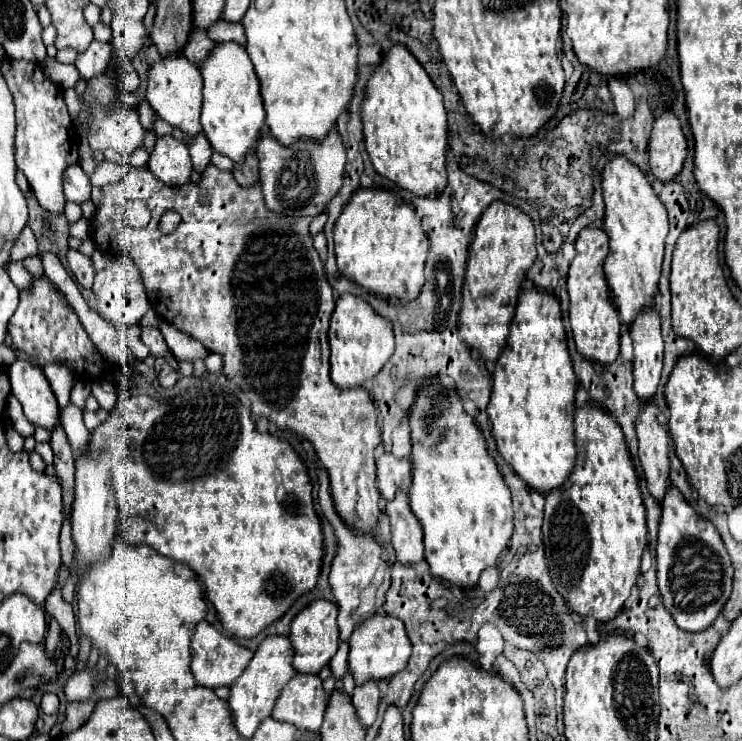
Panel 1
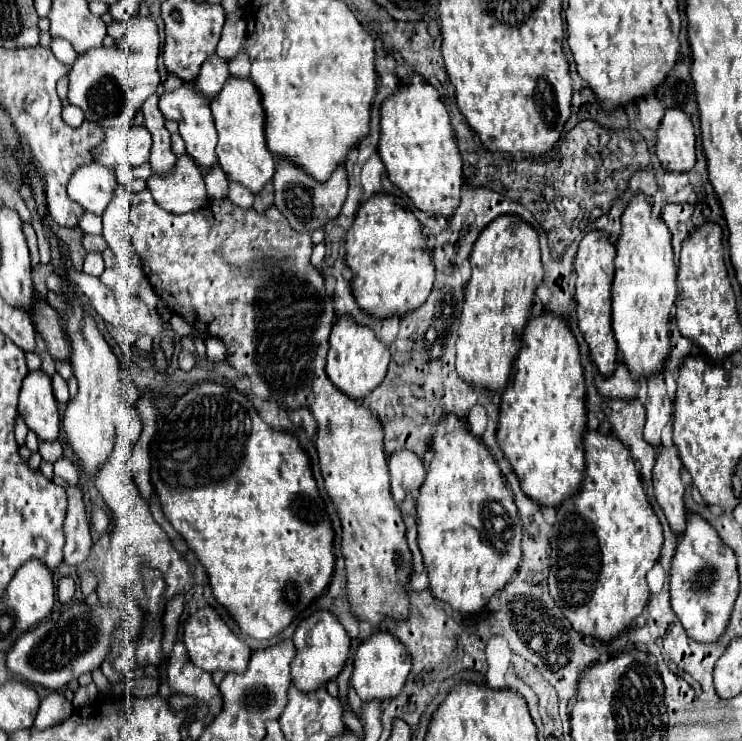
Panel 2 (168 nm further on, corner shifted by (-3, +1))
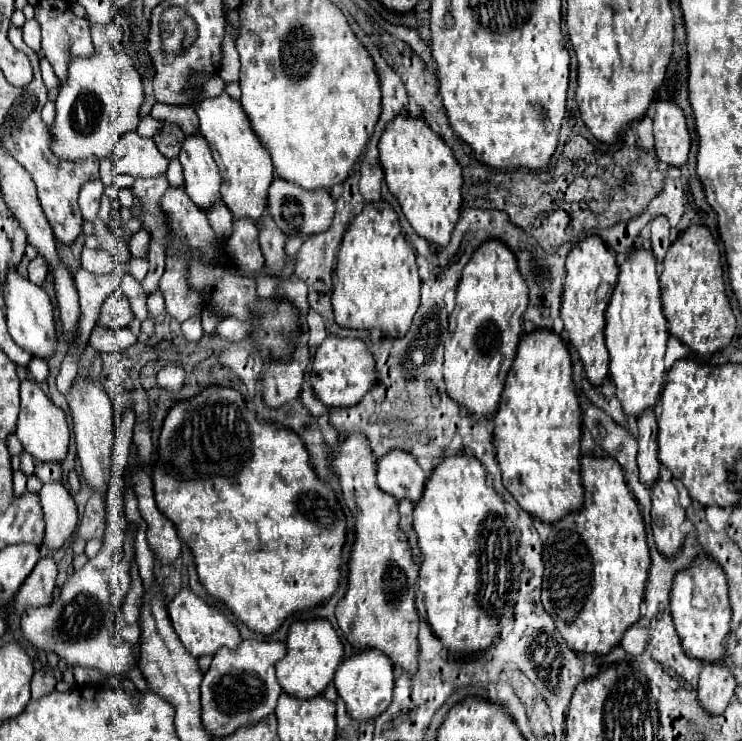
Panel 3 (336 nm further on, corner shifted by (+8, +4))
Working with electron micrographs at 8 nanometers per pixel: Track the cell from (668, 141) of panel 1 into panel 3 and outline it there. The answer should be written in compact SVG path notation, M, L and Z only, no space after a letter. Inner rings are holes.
M657 102L653 132L657 158L669 166L683 166L691 148L683 110L673 102Z

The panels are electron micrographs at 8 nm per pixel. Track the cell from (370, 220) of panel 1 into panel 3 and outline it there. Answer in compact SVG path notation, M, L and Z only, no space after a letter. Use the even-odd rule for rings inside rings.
M385 200L365 204L363 212L355 216L345 232L339 248L331 296L335 322L355 330L379 328L389 338L403 338L419 308L419 296L417 256L401 232L399 216Z

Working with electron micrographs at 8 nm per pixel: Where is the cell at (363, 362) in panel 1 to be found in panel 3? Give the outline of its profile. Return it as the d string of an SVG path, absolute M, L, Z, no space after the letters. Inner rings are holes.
M327 336L327 340L317 348L311 366L311 388L315 396L331 408L355 406L375 382L375 360L373 354L361 340Z

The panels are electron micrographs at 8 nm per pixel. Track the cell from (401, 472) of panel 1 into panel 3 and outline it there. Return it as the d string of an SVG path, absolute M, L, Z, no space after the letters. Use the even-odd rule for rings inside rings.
M393 450L389 452L387 456L383 456L379 462L377 462L377 486L395 496L397 500L411 500L411 502L417 502L425 490L425 484L427 484L427 476L425 472L419 468L417 460L409 454L409 452L399 452L399 450Z

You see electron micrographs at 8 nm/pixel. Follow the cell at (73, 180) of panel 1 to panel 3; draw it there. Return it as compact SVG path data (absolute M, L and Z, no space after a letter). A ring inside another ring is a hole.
M93 180L93 182L83 184L83 188L79 192L79 208L83 212L83 220L93 222L97 218L103 190L105 190L105 186L101 180Z

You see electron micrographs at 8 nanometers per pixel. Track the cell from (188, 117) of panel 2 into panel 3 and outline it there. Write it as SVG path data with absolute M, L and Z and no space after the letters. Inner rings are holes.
M201 134L185 136L179 152L179 162L185 174L185 192L201 210L211 210L221 202L221 174Z

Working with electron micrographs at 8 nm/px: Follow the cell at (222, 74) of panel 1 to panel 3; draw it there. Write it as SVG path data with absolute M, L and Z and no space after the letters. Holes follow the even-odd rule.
M221 94L217 98L205 98L197 106L197 116L201 120L199 132L207 140L223 178L221 184L223 202L237 220L249 218L257 226L261 226L261 220L267 210L267 196L269 196L267 190L273 182L273 164L265 144L259 140L257 134L253 134L245 110L229 94Z

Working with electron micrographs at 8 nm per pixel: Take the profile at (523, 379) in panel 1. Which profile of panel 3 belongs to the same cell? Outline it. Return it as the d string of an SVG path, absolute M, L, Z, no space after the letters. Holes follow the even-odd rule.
M541 330L525 334L517 348L517 358L507 374L505 390L501 396L499 410L493 418L493 444L497 462L503 474L503 484L517 500L517 504L533 518L543 522L559 522L571 512L577 512L583 504L583 486L579 476L581 460L581 408L573 386L573 366L567 346L561 336Z

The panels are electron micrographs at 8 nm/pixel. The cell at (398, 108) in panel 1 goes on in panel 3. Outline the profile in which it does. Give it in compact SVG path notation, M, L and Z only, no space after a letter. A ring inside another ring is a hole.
M397 116L387 124L379 140L379 162L385 172L387 188L399 200L415 234L435 248L445 248L459 222L463 206L461 166L453 158L449 146L425 124L423 118Z

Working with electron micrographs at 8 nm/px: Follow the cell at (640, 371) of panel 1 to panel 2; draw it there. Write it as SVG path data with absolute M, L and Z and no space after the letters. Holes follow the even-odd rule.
M654 373L648 377L648 397L646 397L646 427L644 427L644 437L648 443L656 447L660 441L662 427L668 423L672 415L672 403L666 395L666 385L664 385L664 375Z

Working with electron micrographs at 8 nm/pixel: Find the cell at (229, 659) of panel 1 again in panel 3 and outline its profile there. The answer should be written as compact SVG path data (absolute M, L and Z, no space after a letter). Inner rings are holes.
M183 588L181 592L175 594L175 598L167 604L167 614L169 614L173 630L177 632L183 648L195 658L205 656L205 654L215 654L217 648L221 646L237 648L237 644L241 642L237 626L225 614L221 614L219 610L209 606L203 598L193 594L189 588Z

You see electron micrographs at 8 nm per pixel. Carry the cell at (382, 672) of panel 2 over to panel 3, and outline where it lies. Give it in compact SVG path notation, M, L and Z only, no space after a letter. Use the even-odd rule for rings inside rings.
M365 650L345 658L335 672L335 688L339 698L345 702L347 712L357 722L369 722L381 712L385 712L393 698L395 678L393 678L393 664L381 650Z

